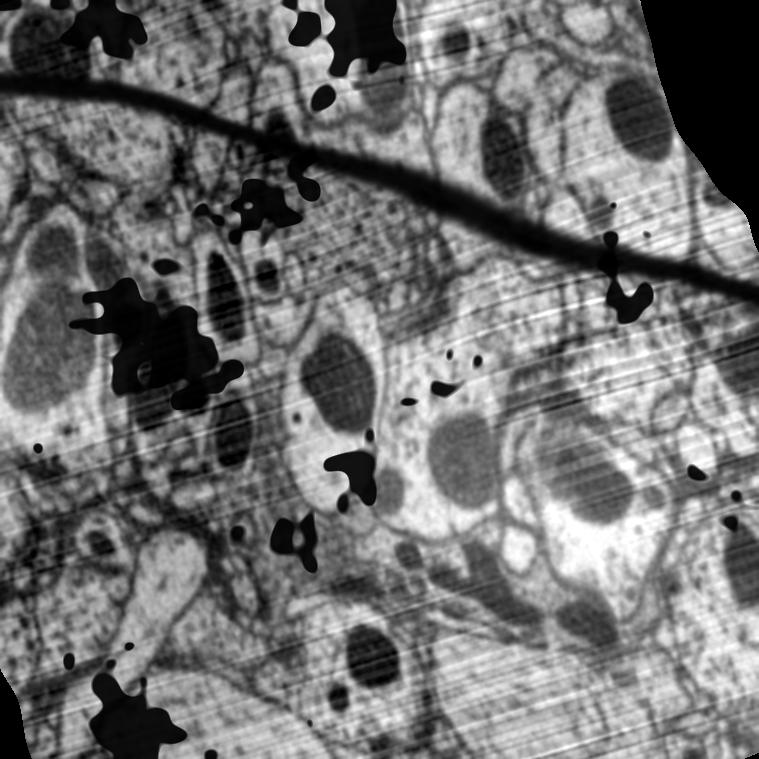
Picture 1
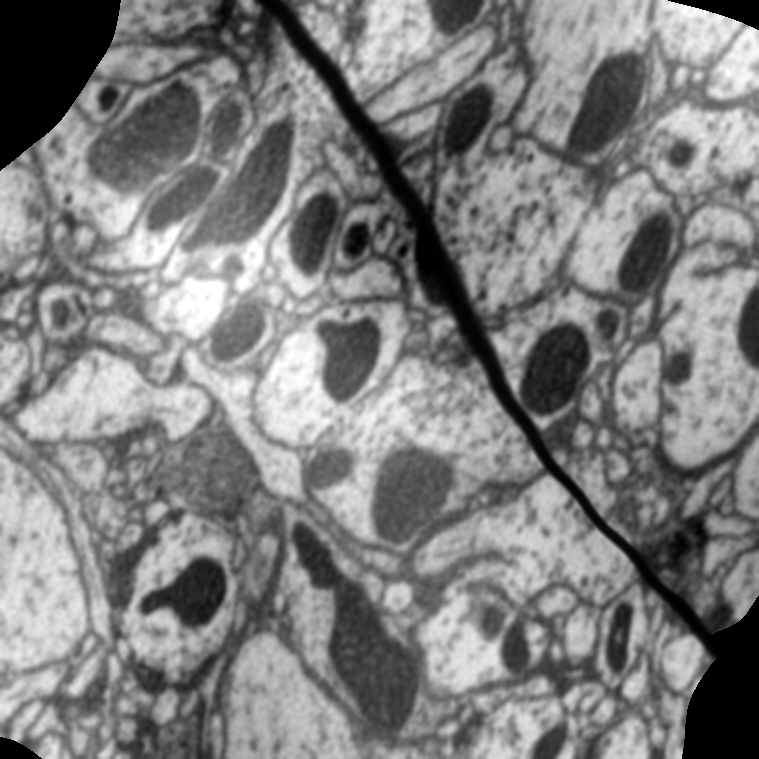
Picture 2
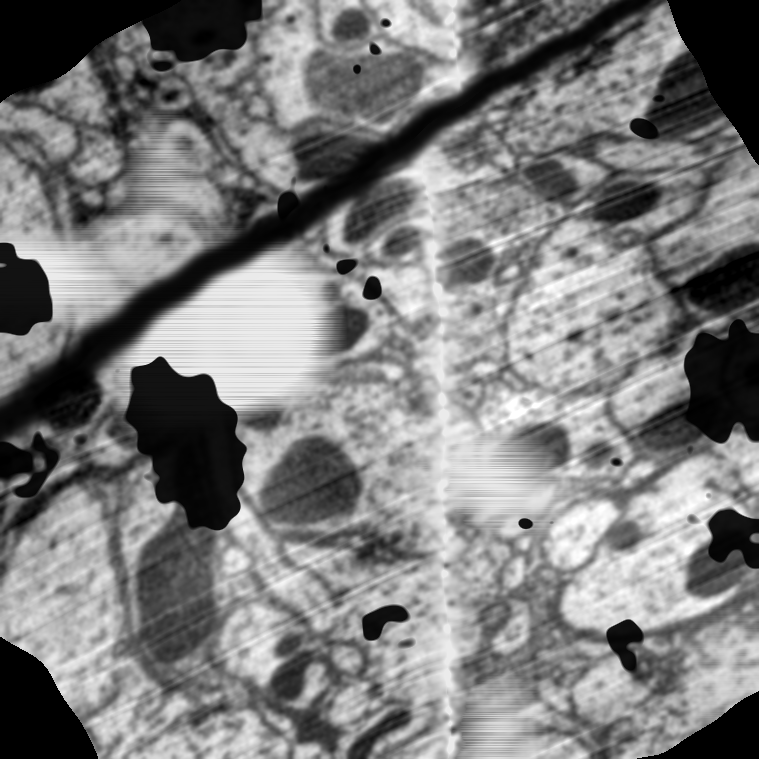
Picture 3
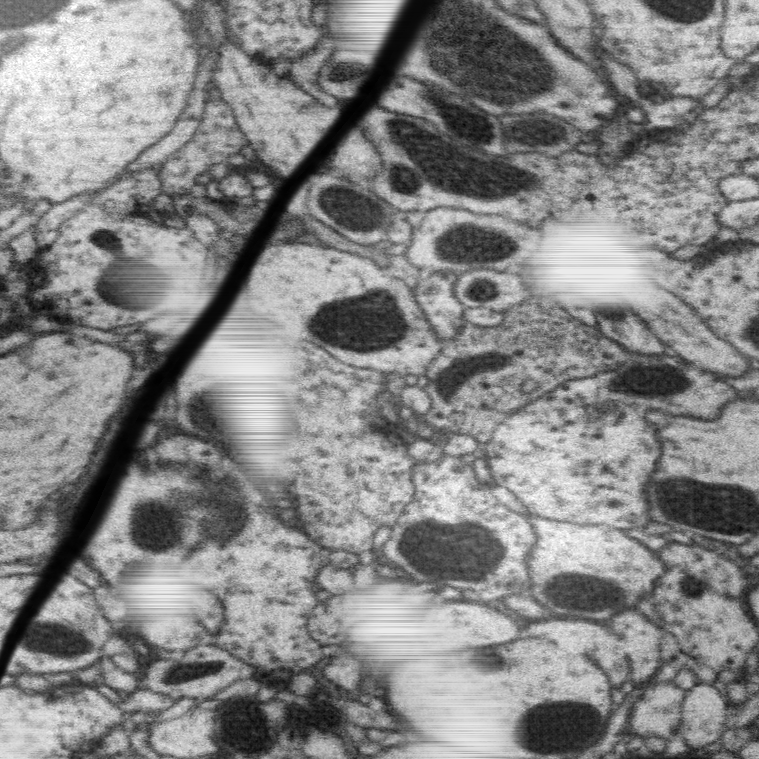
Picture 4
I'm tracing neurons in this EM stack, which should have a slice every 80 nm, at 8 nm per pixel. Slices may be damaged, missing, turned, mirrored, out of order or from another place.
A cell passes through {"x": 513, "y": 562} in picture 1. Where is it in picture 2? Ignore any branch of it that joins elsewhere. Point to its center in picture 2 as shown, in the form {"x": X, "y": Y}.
{"x": 399, "y": 595}

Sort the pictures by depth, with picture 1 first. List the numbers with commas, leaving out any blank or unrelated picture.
1, 4, 2, 3

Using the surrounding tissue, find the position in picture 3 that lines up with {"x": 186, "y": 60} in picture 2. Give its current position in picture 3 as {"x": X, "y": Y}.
{"x": 435, "y": 43}

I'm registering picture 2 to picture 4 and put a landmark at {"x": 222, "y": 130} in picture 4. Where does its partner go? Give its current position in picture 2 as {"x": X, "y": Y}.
{"x": 82, "y": 455}

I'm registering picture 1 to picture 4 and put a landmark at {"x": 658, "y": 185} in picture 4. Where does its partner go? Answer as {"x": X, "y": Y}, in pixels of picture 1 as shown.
{"x": 110, "y": 146}

